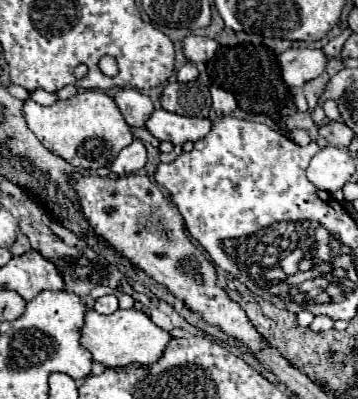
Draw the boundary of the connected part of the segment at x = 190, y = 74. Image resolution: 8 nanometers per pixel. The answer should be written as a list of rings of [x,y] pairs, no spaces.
[[[186,63],[178,69],[178,81],[180,83],[188,83],[188,81],[194,81],[198,77],[198,69],[192,65],[192,63]]]

